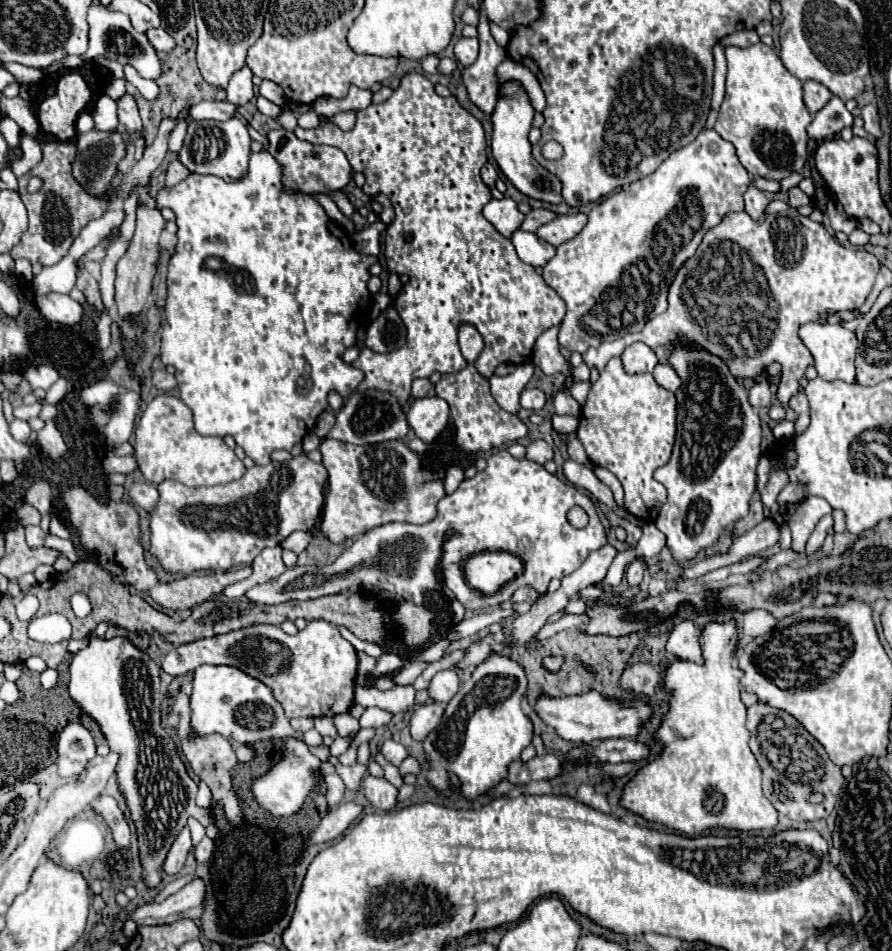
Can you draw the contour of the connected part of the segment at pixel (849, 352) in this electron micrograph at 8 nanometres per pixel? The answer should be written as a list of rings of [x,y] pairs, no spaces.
[[[806,323],[800,327],[800,339],[814,355],[818,377],[854,383],[854,357],[858,349],[854,331],[830,323]]]

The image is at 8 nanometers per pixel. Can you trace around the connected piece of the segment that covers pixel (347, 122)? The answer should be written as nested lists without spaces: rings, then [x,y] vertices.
[[[348,111],[348,113],[338,113],[334,117],[320,117],[320,125],[332,121],[334,125],[338,125],[342,131],[348,131],[352,125],[354,125],[354,119],[356,119],[356,113],[354,111]]]

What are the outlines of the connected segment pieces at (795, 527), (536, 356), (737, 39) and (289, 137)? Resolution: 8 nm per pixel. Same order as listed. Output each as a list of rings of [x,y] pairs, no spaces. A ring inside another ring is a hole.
[[[806,497],[800,503],[796,513],[788,521],[792,539],[794,539],[794,543],[792,543],[794,551],[804,551],[804,545],[806,545],[810,533],[814,531],[816,523],[820,521],[822,515],[828,515],[828,513],[832,513],[832,507],[822,497]]]
[[[560,325],[550,327],[548,331],[544,331],[534,345],[534,353],[532,353],[532,363],[536,367],[540,367],[546,375],[556,375],[566,371],[568,363],[560,353],[560,343],[558,343],[558,331]]]
[[[750,29],[750,31],[736,31],[736,33],[732,33],[732,35],[726,35],[720,43],[724,45],[724,47],[728,47],[728,45],[736,45],[736,47],[748,47],[748,45],[752,45],[752,43],[758,43],[760,41],[760,37],[758,37],[758,33],[754,31],[754,29]]]
[[[286,129],[270,131],[268,139],[270,139],[268,151],[284,167],[284,185],[290,189],[298,189],[300,193],[330,193],[330,191],[342,189],[352,179],[350,163],[348,163],[346,155],[336,147],[300,141],[300,139],[296,139],[294,133],[290,133]]]

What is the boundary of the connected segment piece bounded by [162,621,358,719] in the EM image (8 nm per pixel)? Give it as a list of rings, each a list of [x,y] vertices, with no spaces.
[[[310,621],[304,631],[298,631],[296,635],[286,635],[280,627],[274,625],[252,625],[246,629],[230,631],[226,635],[214,635],[208,639],[192,641],[186,645],[178,645],[174,651],[166,653],[162,659],[162,669],[176,677],[188,671],[194,671],[200,665],[232,665],[248,675],[264,681],[268,687],[272,687],[276,699],[282,703],[286,717],[334,717],[340,713],[348,713],[348,709],[354,703],[354,683],[358,673],[358,653],[352,647],[350,641],[346,641],[338,627],[326,623],[326,621]]]

